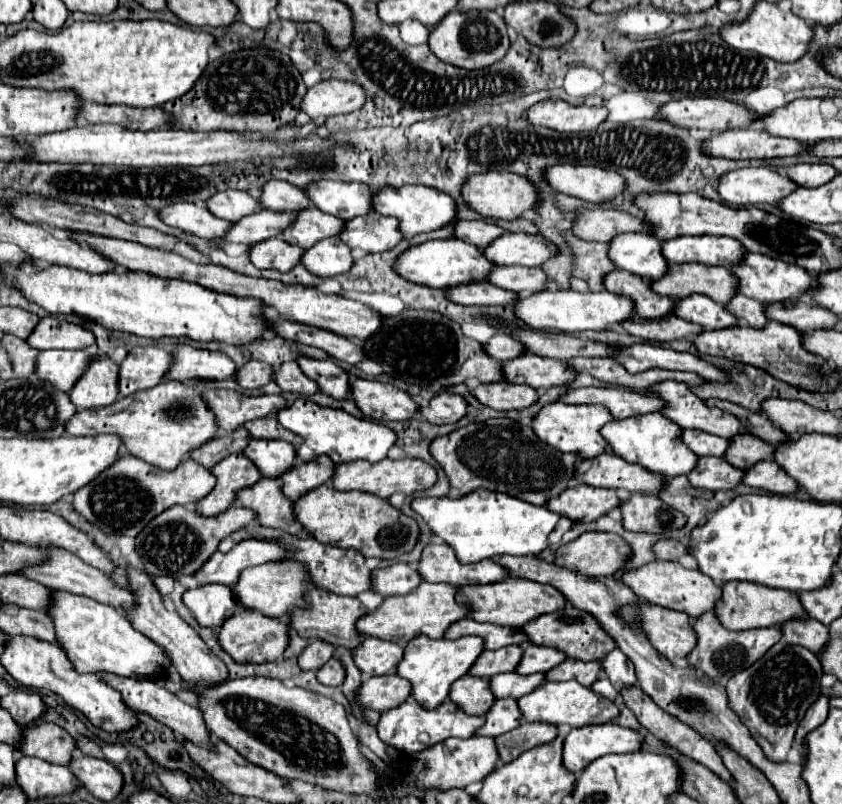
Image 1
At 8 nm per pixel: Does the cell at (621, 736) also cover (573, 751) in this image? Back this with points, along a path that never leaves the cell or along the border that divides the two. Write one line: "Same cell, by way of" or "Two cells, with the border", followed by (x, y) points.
Same cell, by way of (599, 742)

